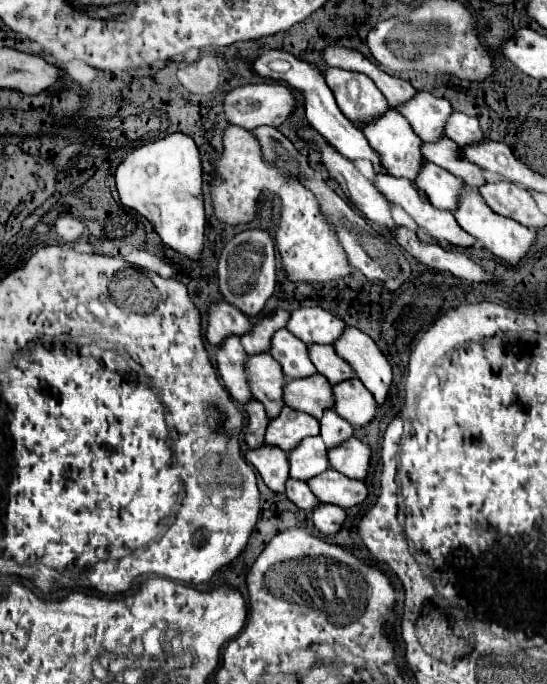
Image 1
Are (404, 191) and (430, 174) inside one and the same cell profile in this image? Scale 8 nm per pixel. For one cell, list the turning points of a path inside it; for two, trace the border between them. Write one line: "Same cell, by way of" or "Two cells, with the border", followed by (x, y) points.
Two cells, with the border (415, 183), (420, 190), (423, 190), (428, 195), (432, 206), (454, 213)

